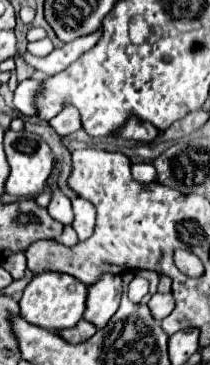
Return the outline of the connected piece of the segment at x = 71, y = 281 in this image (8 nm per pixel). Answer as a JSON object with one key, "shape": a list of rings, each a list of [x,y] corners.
{"shape":[[[59,272],[35,274],[21,296],[21,302],[19,302],[21,304],[21,316],[29,324],[41,326],[41,328],[51,330],[51,332],[73,328],[85,312],[85,296],[87,296],[85,284],[79,282],[77,278],[69,276],[69,274],[59,274]]]}

